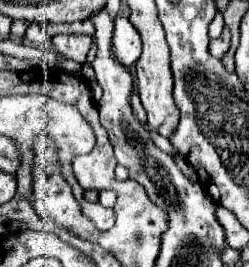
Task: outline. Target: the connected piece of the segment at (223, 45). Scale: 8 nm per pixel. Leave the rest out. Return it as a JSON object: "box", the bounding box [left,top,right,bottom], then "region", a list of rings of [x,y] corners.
{"box":[209,27,231,57],"region":[[[225,27],[223,29],[223,33],[221,33],[221,37],[219,39],[215,39],[215,41],[211,41],[211,45],[209,45],[209,51],[215,55],[215,57],[223,57],[225,55],[225,51],[229,49],[229,41],[231,41],[231,31]]]}

